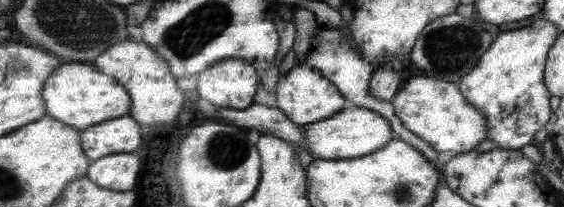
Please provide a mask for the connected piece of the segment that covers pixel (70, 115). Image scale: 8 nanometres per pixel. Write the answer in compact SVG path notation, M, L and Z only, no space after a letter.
M93 63L63 64L59 66L59 74L54 73L45 84L44 99L47 114L58 122L75 126L79 131L89 129L115 118L129 114L129 104L132 104L130 92L113 75L103 74L95 70Z

